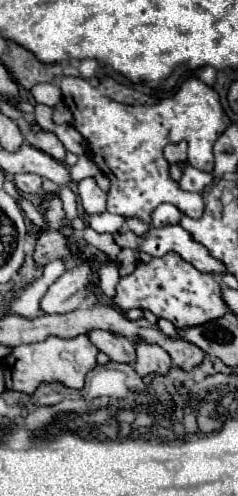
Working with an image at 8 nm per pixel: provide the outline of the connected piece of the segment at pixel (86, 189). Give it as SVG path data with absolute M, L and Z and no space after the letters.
M85 177L79 181L79 197L83 203L83 209L93 215L93 213L103 213L105 211L105 201L107 193L99 189L97 181L93 177Z

